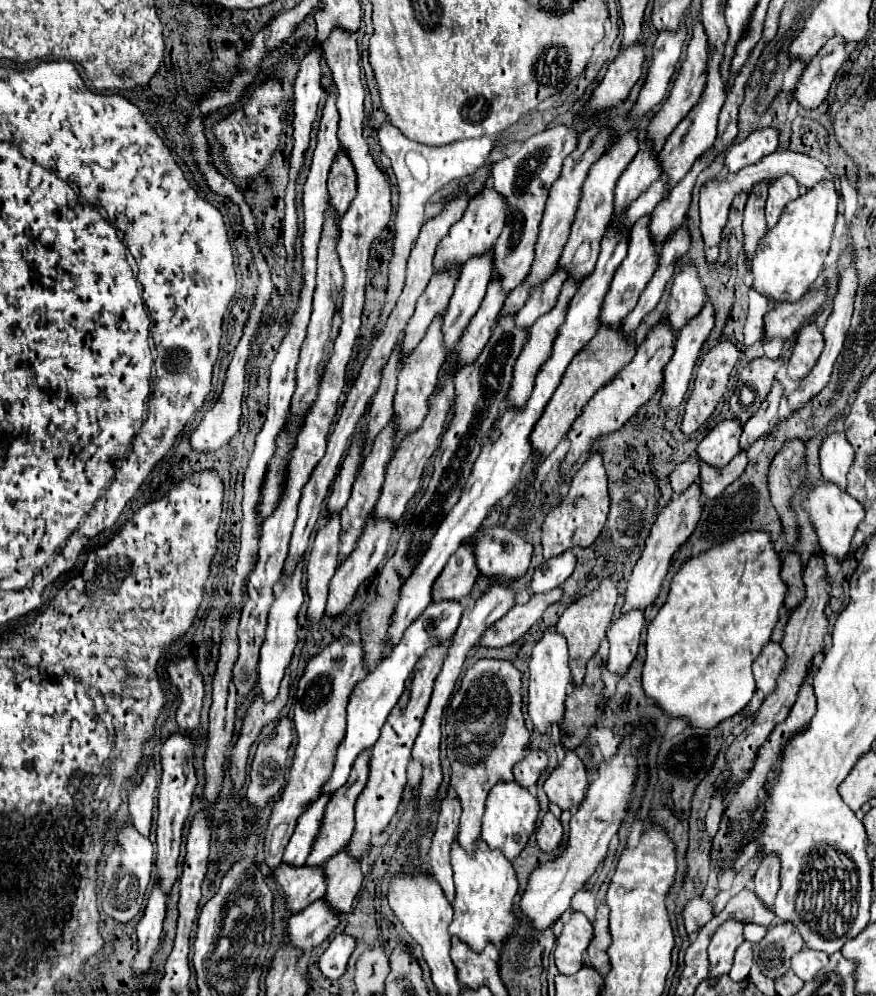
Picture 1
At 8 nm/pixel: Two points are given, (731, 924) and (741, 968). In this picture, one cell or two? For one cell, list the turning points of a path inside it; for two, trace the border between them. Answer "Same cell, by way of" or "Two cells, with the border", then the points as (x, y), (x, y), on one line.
Two cells, with the border (728, 974), (733, 965), (733, 958), (736, 949), (745, 940)

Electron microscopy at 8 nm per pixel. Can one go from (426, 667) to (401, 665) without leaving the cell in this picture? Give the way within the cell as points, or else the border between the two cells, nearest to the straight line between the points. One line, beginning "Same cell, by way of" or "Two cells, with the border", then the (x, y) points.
Two cells, with the border (387, 718), (392, 712), (394, 705), (400, 700), (406, 688), (408, 677), (410, 677), (415, 669), (416, 663), (426, 654), (428, 649), (445, 644)

